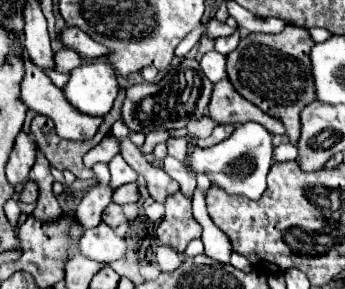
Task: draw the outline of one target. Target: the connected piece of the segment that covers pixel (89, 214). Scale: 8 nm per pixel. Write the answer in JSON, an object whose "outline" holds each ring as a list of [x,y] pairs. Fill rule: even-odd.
{"outline":[[[98,162],[92,166],[92,172],[94,176],[98,178],[98,184],[92,186],[86,196],[82,198],[82,202],[78,204],[76,208],[76,222],[88,230],[88,228],[94,228],[100,224],[100,216],[102,216],[102,210],[108,206],[110,196],[112,196],[112,190],[108,188],[108,182],[110,182],[110,172],[108,172],[108,164],[104,162]]]}

